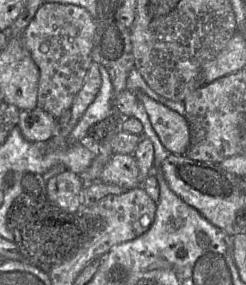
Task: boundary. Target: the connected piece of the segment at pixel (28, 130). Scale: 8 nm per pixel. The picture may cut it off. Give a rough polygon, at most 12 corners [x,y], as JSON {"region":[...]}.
{"region":[[36,106],[21,110],[17,127],[31,142],[47,141],[57,121]]}

